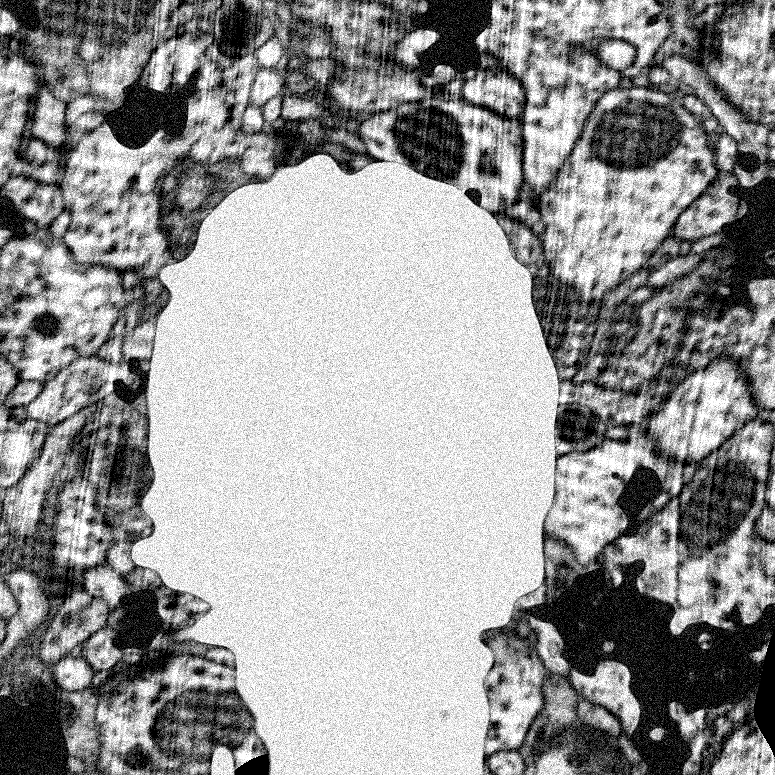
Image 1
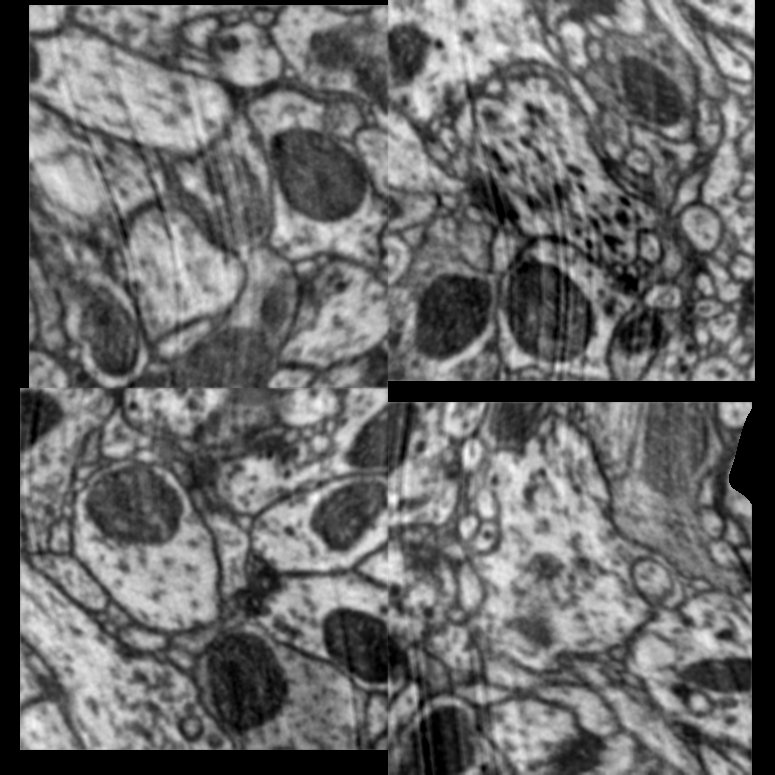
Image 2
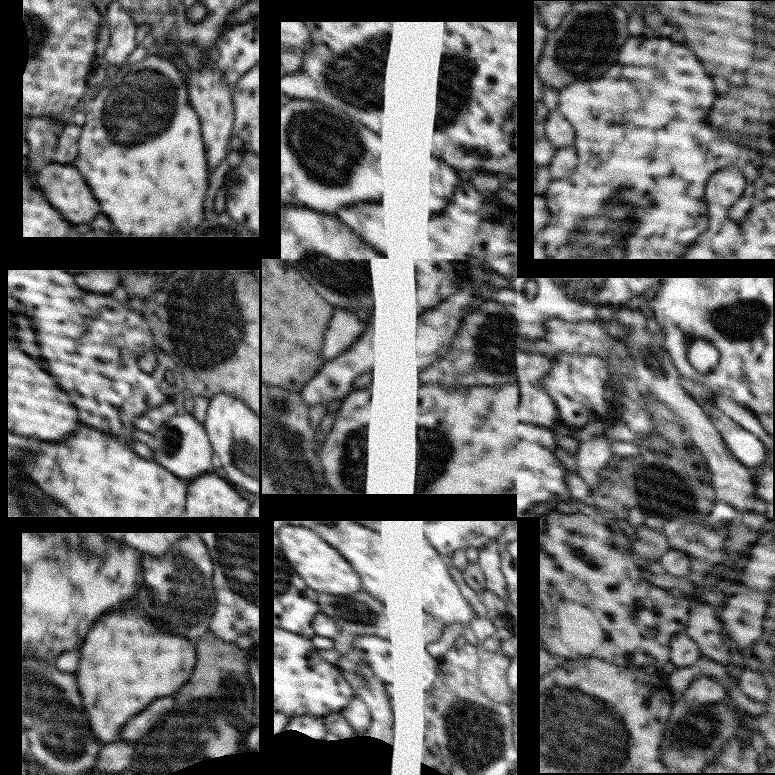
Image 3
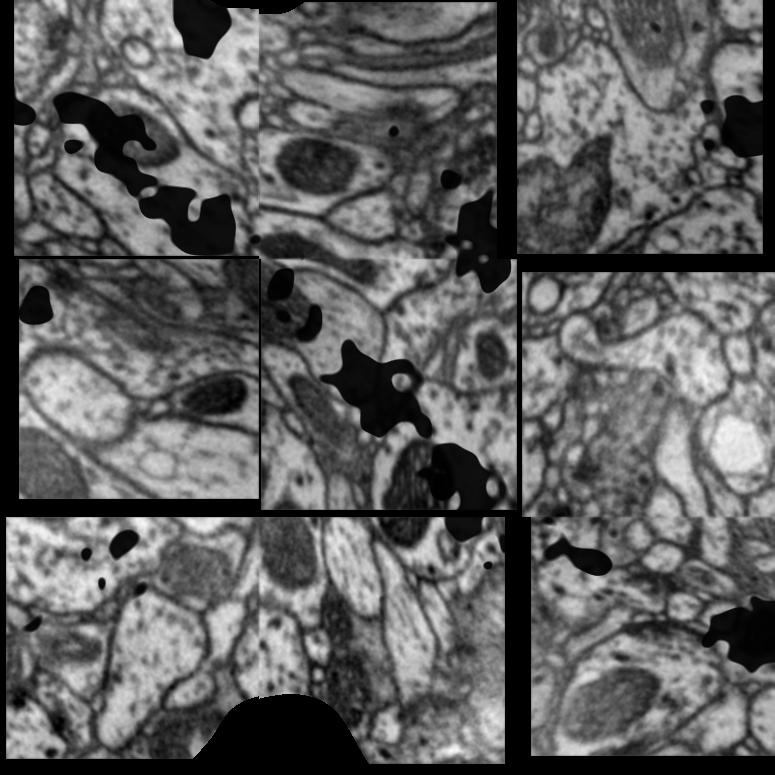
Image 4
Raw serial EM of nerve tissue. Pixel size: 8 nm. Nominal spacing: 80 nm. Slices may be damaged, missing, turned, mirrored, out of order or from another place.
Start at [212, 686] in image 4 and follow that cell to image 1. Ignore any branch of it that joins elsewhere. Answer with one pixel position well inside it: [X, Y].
[594, 716]

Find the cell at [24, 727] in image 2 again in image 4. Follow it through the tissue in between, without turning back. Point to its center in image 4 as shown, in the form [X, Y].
[78, 399]

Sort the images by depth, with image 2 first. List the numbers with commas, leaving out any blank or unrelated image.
2, 3, 1, 4

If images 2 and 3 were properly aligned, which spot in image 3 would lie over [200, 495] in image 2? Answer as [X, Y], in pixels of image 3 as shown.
[192, 75]

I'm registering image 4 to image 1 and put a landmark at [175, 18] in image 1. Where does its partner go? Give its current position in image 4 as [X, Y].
[599, 21]

